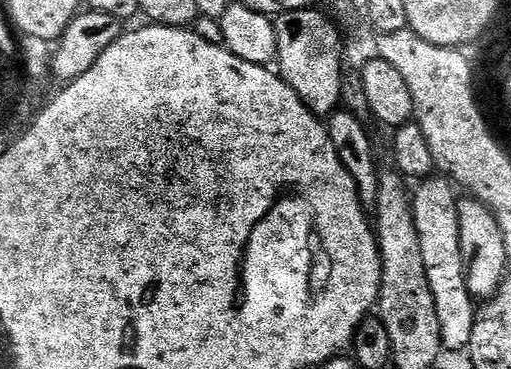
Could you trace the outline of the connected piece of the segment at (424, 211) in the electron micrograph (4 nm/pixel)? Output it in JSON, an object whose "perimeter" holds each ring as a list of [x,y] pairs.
{"perimeter":[[[435,174],[424,179],[414,189],[411,202],[412,216],[416,222],[417,235],[421,242],[425,273],[432,287],[440,323],[442,347],[449,353],[470,349],[473,326],[477,315],[477,301],[467,285],[467,260],[461,248],[461,226],[459,225],[459,201],[457,188],[450,179]]]}

